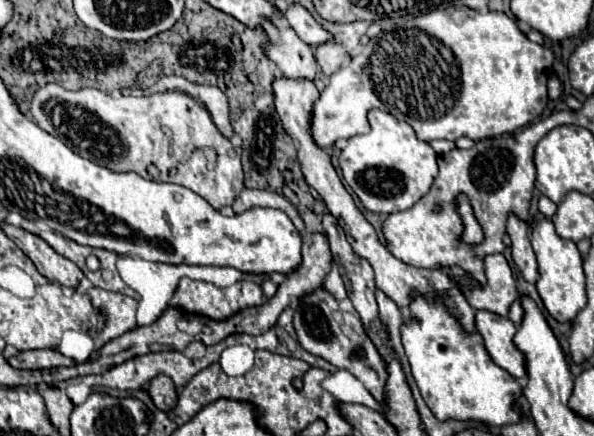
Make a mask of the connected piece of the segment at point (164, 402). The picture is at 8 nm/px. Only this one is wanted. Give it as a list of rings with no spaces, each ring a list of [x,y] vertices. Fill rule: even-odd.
[[[159,374],[151,380],[151,386],[149,386],[149,396],[151,400],[155,402],[155,406],[163,412],[169,412],[171,408],[175,408],[177,404],[177,392],[175,392],[175,384],[169,376],[165,374]]]

